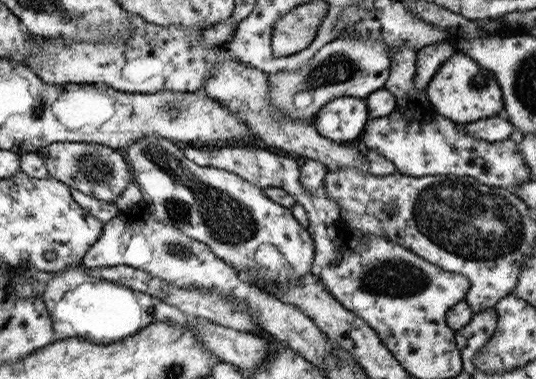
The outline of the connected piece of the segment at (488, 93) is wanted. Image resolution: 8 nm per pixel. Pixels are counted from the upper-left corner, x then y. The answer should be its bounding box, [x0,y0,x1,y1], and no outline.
[425,53,504,124]

